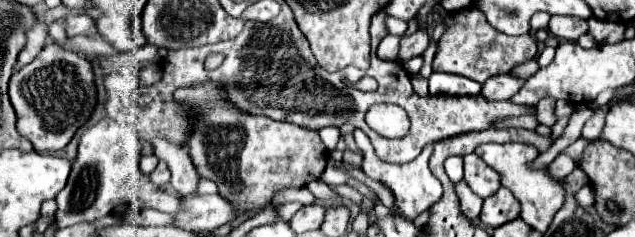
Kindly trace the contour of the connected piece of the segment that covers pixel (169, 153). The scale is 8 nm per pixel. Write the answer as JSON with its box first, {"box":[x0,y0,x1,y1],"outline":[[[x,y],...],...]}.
{"box":[152,135,198,195],"outline":[[[164,135],[152,141],[154,155],[158,159],[164,159],[172,171],[170,185],[180,193],[180,195],[194,195],[196,191],[196,181],[198,181],[198,171],[194,169],[194,163],[188,155],[188,149],[178,143],[170,143]]]}

